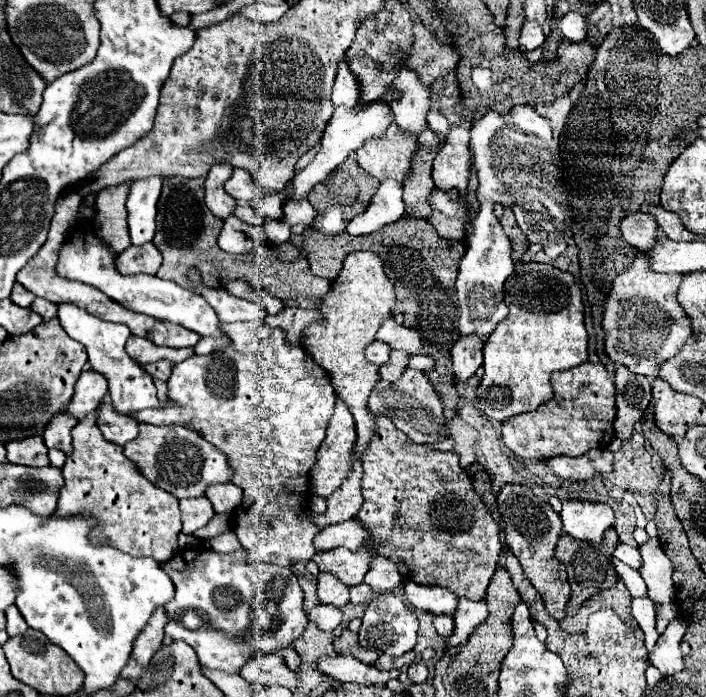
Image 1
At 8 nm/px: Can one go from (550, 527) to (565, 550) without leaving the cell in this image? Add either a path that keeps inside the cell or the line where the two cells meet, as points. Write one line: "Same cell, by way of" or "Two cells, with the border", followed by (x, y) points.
Two cells, with the border (563, 532), (556, 543), (554, 555), (565, 567), (571, 587), (571, 595), (567, 604), (567, 616)

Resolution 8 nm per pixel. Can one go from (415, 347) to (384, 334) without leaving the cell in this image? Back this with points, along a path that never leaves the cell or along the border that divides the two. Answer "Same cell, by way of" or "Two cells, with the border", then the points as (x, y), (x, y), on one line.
Same cell, by way of (400, 335)

